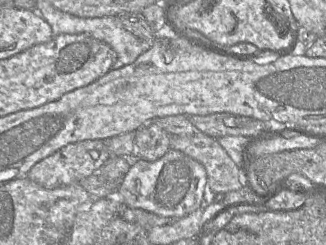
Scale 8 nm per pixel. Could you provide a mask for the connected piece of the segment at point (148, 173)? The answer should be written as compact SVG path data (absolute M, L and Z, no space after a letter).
M173 149L154 162L132 159L132 165L118 189L118 200L128 208L165 218L180 218L192 213L207 202L209 195L203 165Z

